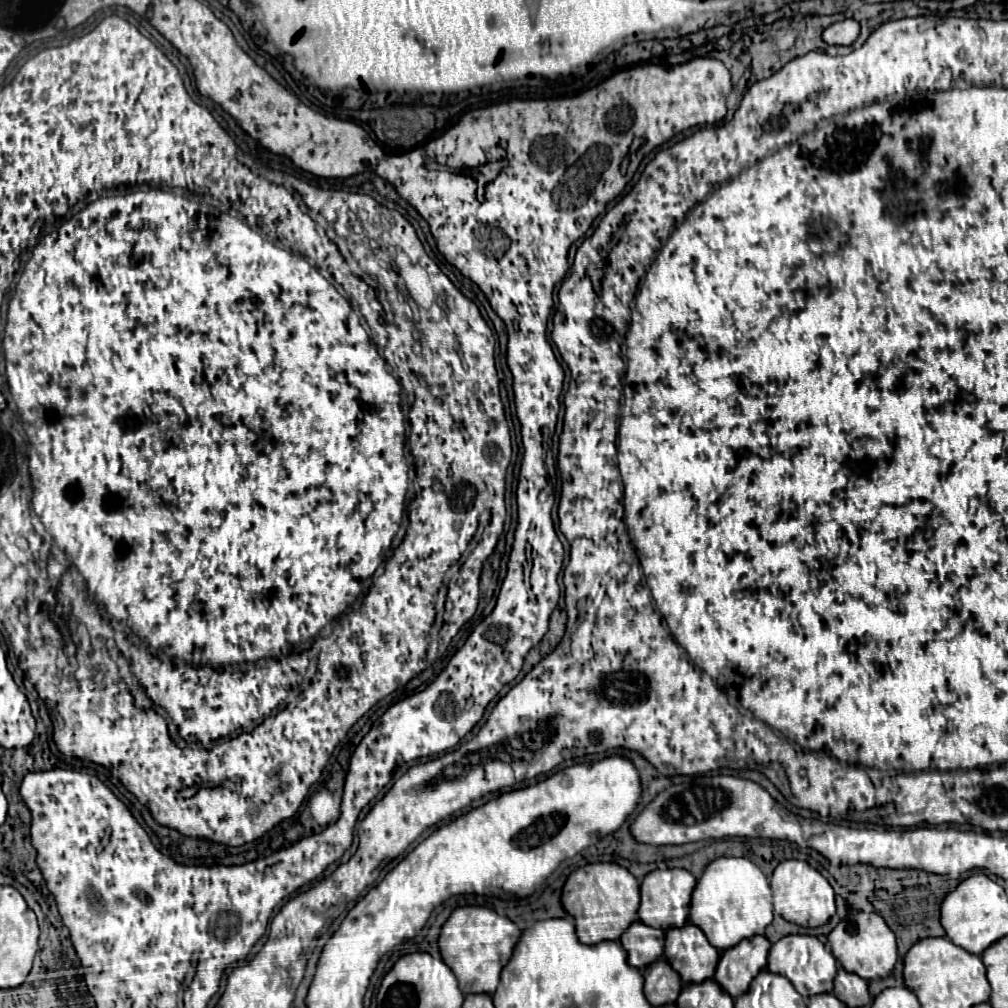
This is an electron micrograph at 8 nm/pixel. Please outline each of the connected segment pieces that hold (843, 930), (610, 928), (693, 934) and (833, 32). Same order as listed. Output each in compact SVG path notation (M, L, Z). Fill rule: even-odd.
M861 911L849 913L849 917L845 917L829 933L829 945L831 945L835 959L841 963L845 971L851 971L867 981L887 977L897 963L895 935L877 913L861 913Z
M615 863L585 865L567 877L561 891L561 905L575 919L575 933L583 945L617 941L621 933L637 921L639 883L627 869Z
M687 923L665 933L663 957L679 973L683 983L703 983L713 977L719 951L705 939L699 927Z
M855 19L833 23L823 31L823 41L827 45L851 45L857 37L859 37L859 23Z

